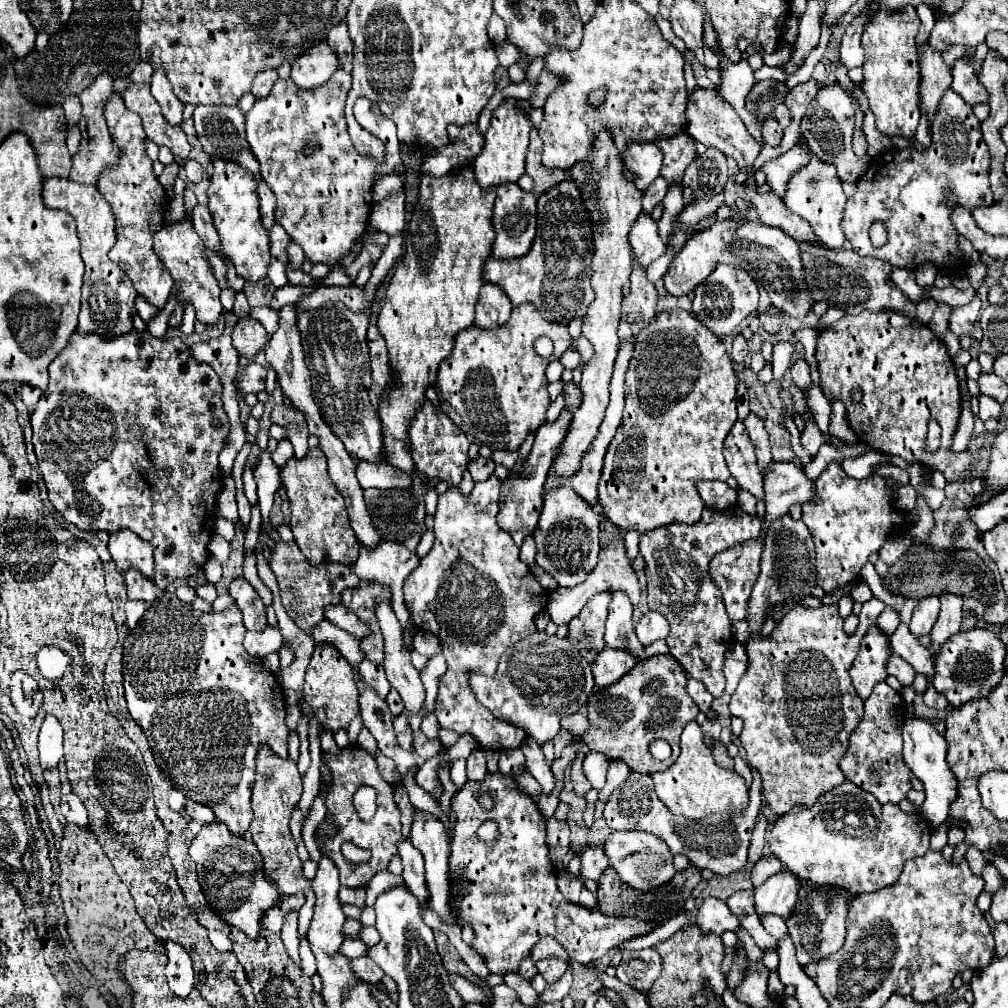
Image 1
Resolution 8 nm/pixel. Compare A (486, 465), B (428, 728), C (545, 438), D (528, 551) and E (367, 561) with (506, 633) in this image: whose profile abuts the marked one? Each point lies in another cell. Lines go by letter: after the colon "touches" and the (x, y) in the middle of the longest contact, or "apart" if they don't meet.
A: touches (485, 480)
B: touches (436, 718)
C: touches (498, 523)
D: touches (522, 560)
E: touches (407, 576)

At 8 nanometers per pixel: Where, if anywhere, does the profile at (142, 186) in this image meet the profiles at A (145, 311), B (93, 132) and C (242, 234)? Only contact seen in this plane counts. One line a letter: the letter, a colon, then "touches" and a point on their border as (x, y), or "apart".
A: touches (149, 302)
B: touches (110, 138)
C: apart

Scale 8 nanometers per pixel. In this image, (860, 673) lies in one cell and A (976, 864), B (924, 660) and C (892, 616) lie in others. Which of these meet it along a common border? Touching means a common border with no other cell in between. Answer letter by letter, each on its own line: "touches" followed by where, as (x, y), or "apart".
A: apart
B: touches (890, 645)
C: touches (882, 630)

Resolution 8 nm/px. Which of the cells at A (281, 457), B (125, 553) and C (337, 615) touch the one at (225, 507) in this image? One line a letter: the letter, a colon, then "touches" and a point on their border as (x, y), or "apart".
A: apart
B: apart
C: apart

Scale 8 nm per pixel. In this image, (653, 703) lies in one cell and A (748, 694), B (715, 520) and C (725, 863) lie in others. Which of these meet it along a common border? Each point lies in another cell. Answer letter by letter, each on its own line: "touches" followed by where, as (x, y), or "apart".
A: apart
B: touches (679, 663)
C: touches (641, 772)

